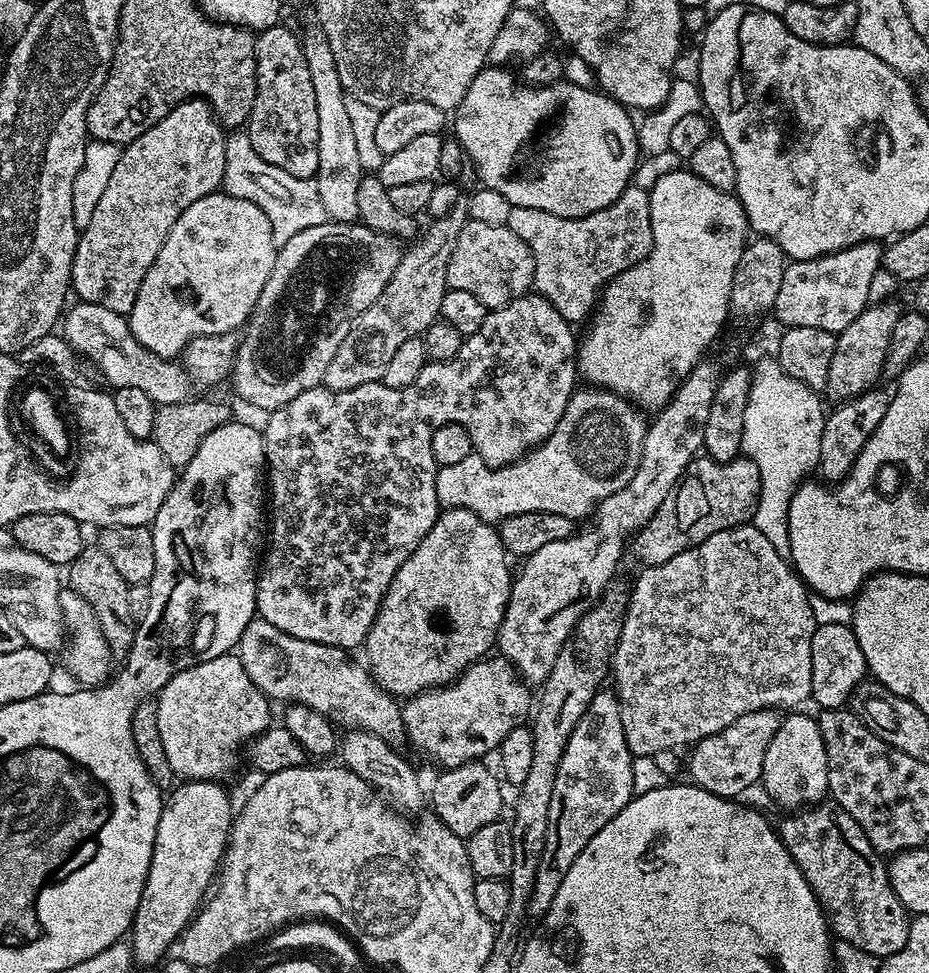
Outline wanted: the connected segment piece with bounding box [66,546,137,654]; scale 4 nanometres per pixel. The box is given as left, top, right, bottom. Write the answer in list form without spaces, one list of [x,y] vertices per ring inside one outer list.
[[[85,546],[78,558],[74,558],[74,562],[67,565],[66,584],[82,598],[86,598],[86,602],[90,602],[90,610],[94,610],[94,618],[98,618],[98,626],[102,626],[102,634],[113,653],[127,653],[136,637],[137,621],[130,618],[126,598],[128,584],[122,578],[122,574],[118,574],[118,569],[111,564],[110,557],[98,546]]]

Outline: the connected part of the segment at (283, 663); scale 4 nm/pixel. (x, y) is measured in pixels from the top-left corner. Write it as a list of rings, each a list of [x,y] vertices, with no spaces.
[[[256,616],[243,631],[236,655],[250,680],[271,701],[310,706],[337,727],[373,733],[393,748],[407,745],[404,714],[399,701],[381,688],[367,667],[352,660],[345,649],[294,638]]]

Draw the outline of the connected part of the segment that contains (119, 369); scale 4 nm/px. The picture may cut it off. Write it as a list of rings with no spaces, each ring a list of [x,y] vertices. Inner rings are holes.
[[[83,302],[69,307],[62,316],[62,335],[75,350],[77,357],[89,360],[104,375],[104,380],[113,389],[134,386],[143,390],[158,406],[178,404],[193,399],[194,385],[183,365],[172,360],[163,360],[143,348],[134,338],[128,325],[127,315],[106,310],[106,306],[94,306]]]

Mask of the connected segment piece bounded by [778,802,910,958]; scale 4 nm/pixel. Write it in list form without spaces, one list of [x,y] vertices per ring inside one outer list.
[[[821,802],[792,810],[778,824],[780,841],[794,858],[798,870],[810,882],[810,890],[820,903],[828,920],[831,935],[837,941],[852,943],[869,954],[893,956],[906,946],[910,914],[898,902],[898,894],[890,886],[888,869],[883,859],[871,864],[858,849],[840,833],[836,824],[852,824],[850,814],[835,802]]]

